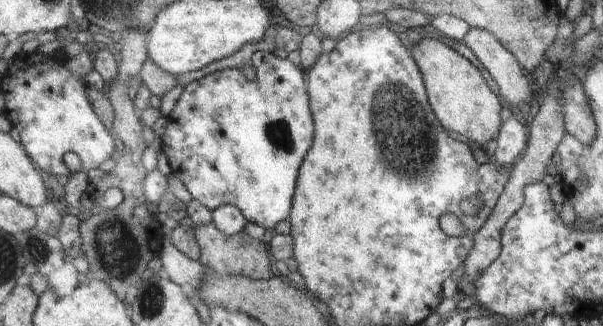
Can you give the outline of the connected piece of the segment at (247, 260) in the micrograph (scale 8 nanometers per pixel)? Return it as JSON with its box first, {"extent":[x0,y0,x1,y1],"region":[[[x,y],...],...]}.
{"extent":[194,222,273,280],"region":[[[212,222],[209,225],[194,229],[195,239],[201,249],[198,261],[204,269],[211,270],[212,273],[219,273],[219,275],[241,275],[254,280],[268,280],[268,277],[273,277],[270,255],[268,255],[268,249],[264,243],[248,237],[244,231],[232,236],[225,236]]]}

